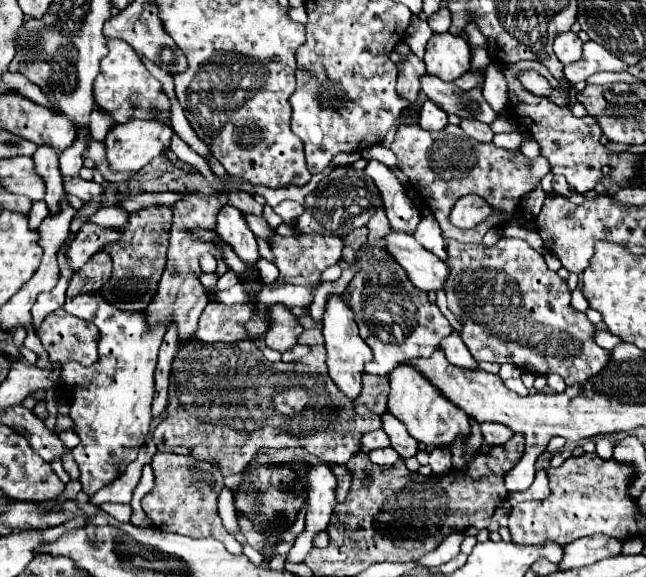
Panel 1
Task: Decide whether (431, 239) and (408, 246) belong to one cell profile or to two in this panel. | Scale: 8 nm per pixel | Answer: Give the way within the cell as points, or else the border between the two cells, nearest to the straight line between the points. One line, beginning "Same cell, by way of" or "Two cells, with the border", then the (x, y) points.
Two cells, with the border (413, 235), (416, 238), (416, 241), (418, 241), (418, 243), (421, 243), (428, 251), (434, 252), (437, 256), (440, 256), (443, 260), (445, 260)

